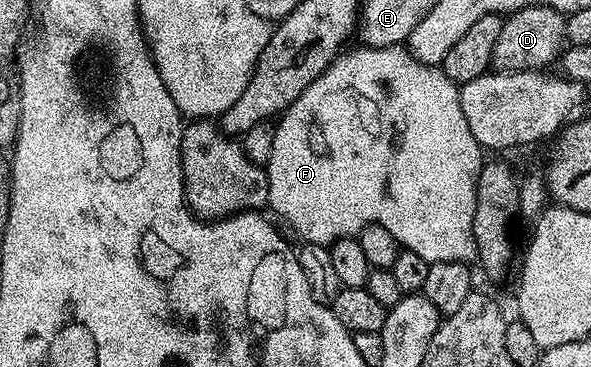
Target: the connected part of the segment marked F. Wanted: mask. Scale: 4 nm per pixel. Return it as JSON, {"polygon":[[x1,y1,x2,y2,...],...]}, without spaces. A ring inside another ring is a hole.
{"polygon":[[364,46,350,47,348,50,342,51,337,59,330,64,328,70,323,74,319,74,319,78,315,78,315,82,311,82,311,86,307,86,307,90,303,90,303,94,299,94,299,98,295,98,295,102,285,112,280,113,279,119,275,124,275,143,271,158,267,165,269,173,269,203,270,209,274,208,299,235,305,244,324,244,326,246,334,244,339,238,347,238,348,236,360,237,362,230,369,224,378,224,387,230,391,230,391,234,395,234,395,238,400,242,402,249,406,252,414,252,419,254,419,258,423,258,429,265,435,262,469,262,476,257,477,247,475,246,475,238,473,237,473,219,475,218,475,194,477,193,477,183,479,182,479,174,481,173,481,165,483,163,483,149,477,143,475,134,471,134,471,130,467,126,467,118,463,116,463,106,461,105,461,89,455,81,447,78,447,74,439,66,431,64,420,64,416,57,412,55,408,47,394,46,391,48,367,48]]}

